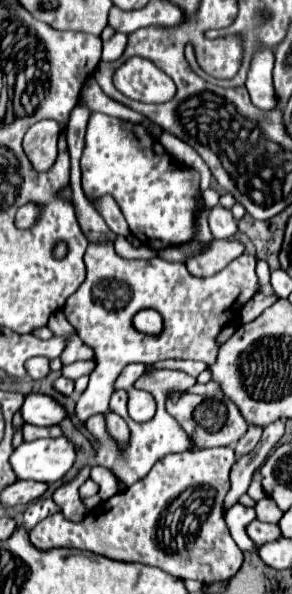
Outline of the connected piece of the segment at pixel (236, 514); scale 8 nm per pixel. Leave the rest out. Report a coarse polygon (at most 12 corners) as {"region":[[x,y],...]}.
{"region":[[233,504],[225,514],[229,532],[243,552],[257,546],[245,526],[255,520],[255,510]]}

